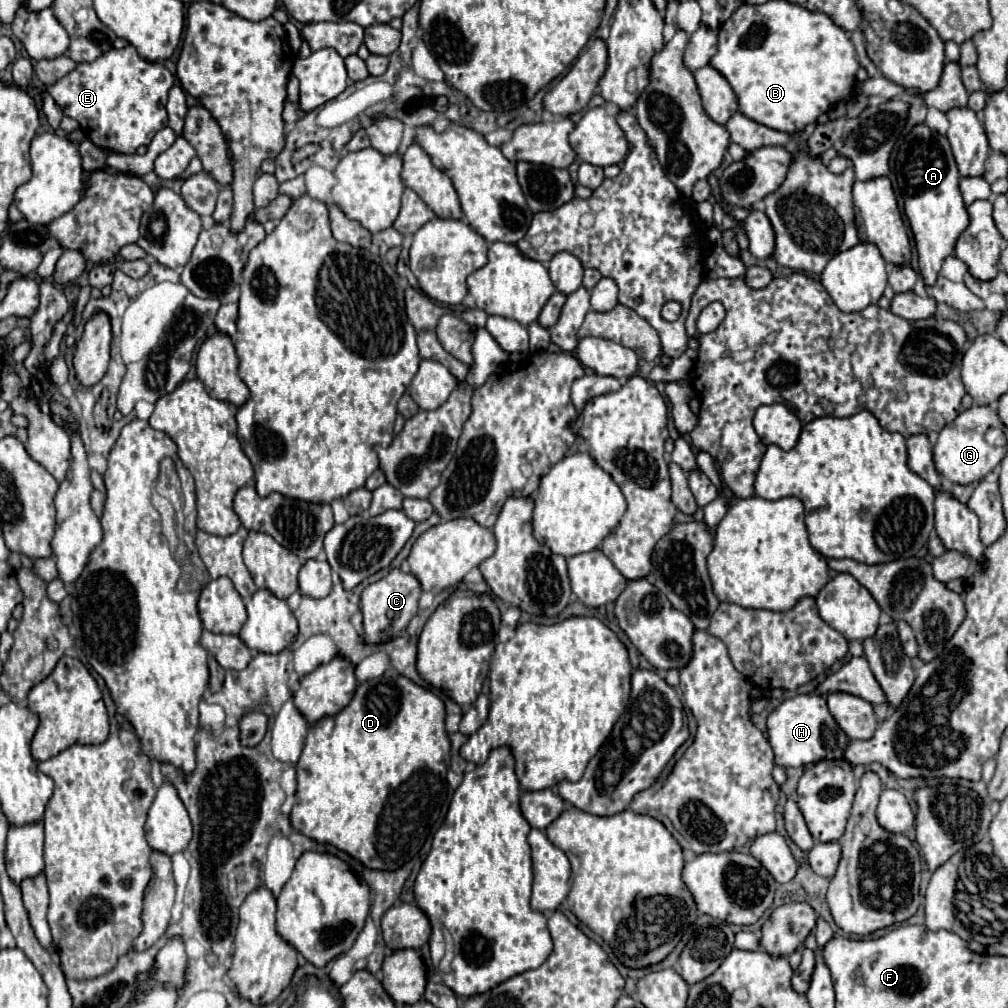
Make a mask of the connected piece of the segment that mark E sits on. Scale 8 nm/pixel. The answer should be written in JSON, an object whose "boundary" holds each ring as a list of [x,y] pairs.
{"boundary":[[[126,46],[122,50],[112,48],[104,56],[96,58],[94,62],[84,62],[78,64],[76,70],[66,74],[62,80],[58,80],[50,88],[50,96],[60,104],[66,116],[78,120],[86,136],[100,148],[106,148],[110,152],[120,152],[120,154],[134,154],[138,146],[150,144],[154,134],[166,126],[168,114],[166,114],[166,98],[168,90],[172,88],[172,74],[170,70],[160,64],[160,62],[150,62],[144,60],[134,46]]]}

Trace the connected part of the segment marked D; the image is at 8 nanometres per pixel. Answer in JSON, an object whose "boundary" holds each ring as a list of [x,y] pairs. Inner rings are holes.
{"boundary":[[[390,672],[390,674],[384,674],[376,680],[368,680],[364,684],[358,686],[354,698],[350,700],[350,704],[340,710],[336,716],[324,716],[322,720],[318,720],[310,730],[308,730],[308,736],[306,736],[306,742],[304,742],[304,750],[302,750],[302,756],[298,760],[298,800],[290,812],[290,820],[292,820],[292,826],[296,830],[300,830],[302,834],[310,836],[312,840],[318,840],[318,842],[328,842],[344,852],[348,852],[350,856],[358,858],[364,866],[368,868],[378,868],[378,870],[396,870],[400,868],[404,862],[412,860],[422,844],[426,842],[426,838],[434,832],[436,828],[436,822],[440,818],[440,812],[442,812],[442,806],[448,798],[448,782],[446,782],[446,772],[448,772],[448,764],[446,764],[446,756],[450,756],[450,738],[448,738],[448,732],[444,728],[444,718],[446,718],[446,710],[444,710],[444,702],[434,694],[430,692],[428,688],[422,688],[418,684],[414,684],[410,678],[398,674],[398,672]]]}

